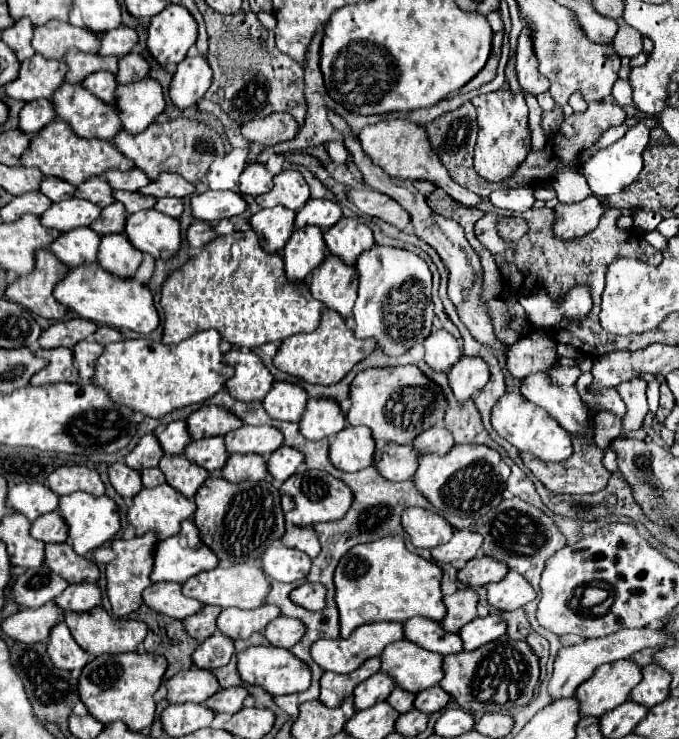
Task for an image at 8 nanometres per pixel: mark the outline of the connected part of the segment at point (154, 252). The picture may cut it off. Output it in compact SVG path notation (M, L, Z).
M156 209L126 215L124 235L130 245L154 259L172 259L180 249L180 223Z

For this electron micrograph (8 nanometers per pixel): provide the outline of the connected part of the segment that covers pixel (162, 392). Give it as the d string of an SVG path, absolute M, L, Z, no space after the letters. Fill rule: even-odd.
M210 329L194 333L174 347L152 343L148 339L110 343L96 359L92 381L100 389L104 389L114 403L126 405L136 413L158 419L174 409L202 403L224 387L226 377L230 377L234 369L222 365L222 351L218 347L220 341L220 335Z

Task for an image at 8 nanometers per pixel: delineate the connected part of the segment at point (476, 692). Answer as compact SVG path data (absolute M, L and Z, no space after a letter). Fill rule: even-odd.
M508 637L486 643L476 651L462 651L458 655L444 657L442 671L444 679L440 681L440 687L454 697L462 709L472 713L510 713L528 705L534 697L534 687L540 675L538 657L532 653L528 643Z

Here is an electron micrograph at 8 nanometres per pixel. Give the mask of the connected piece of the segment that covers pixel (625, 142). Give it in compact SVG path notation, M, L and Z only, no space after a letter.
M648 117L648 119L642 119L638 121L634 127L630 127L626 131L626 135L622 139L618 139L616 143L612 143L610 147L606 149L600 149L596 151L582 167L582 173L592 189L594 195L612 195L612 193L620 193L622 187L626 187L628 183L636 181L640 171L643 167L642 151L648 147L650 143L650 131L654 127L660 125L660 119L658 117Z

